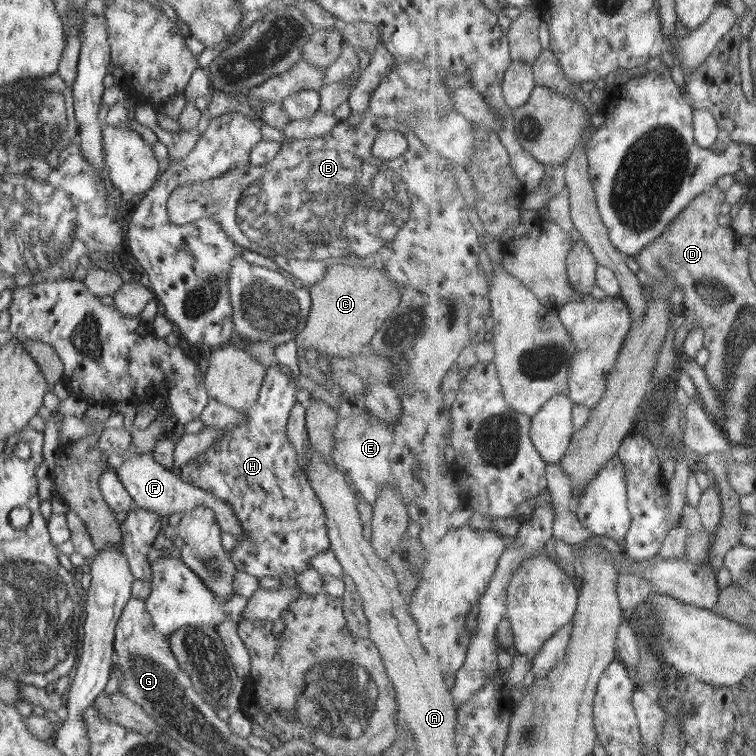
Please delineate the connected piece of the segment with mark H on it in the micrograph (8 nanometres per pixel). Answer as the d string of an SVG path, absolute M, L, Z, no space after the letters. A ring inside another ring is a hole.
M274 362L274 365L266 369L258 400L246 410L245 420L232 429L220 430L213 447L193 458L191 462L194 465L184 465L180 478L187 483L194 482L195 487L199 486L228 504L242 523L247 538L237 540L238 545L231 552L231 561L236 570L254 575L258 580L260 577L280 580L282 574L295 578L298 572L310 568L308 561L329 548L331 542L327 535L325 510L309 485L306 474L297 465L296 449L292 446L289 435L286 435L285 424L297 402L296 395L300 387L291 376L282 372L280 364Z

